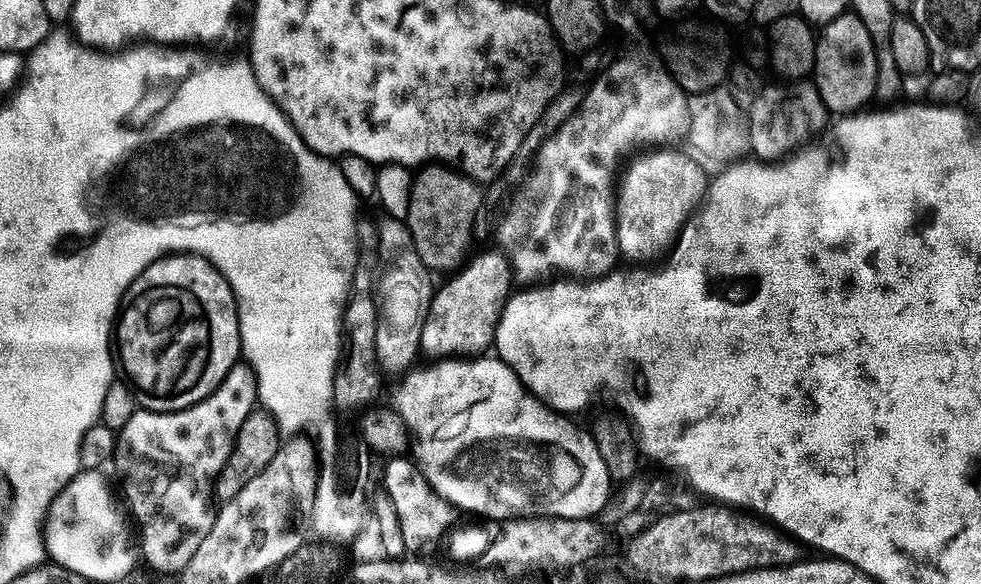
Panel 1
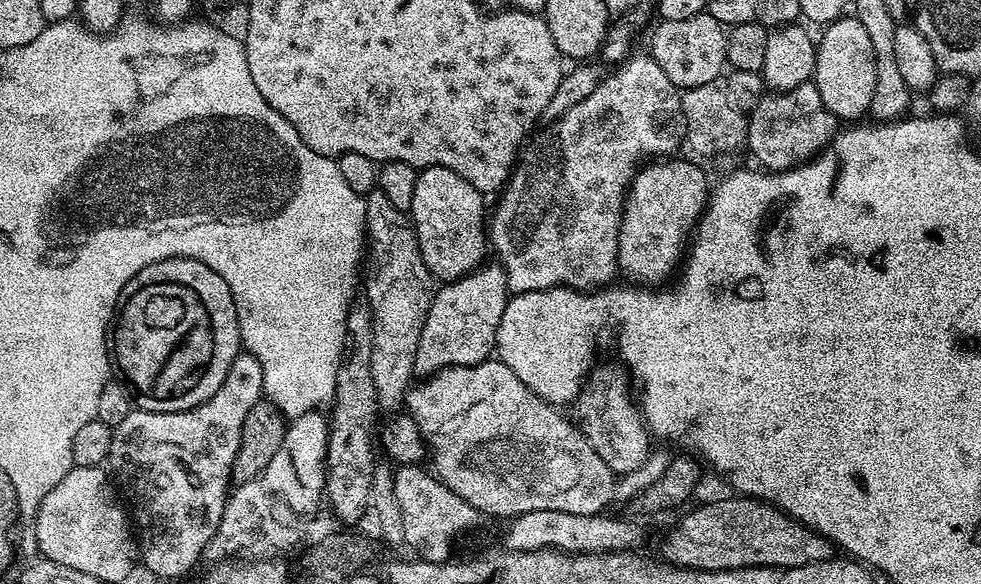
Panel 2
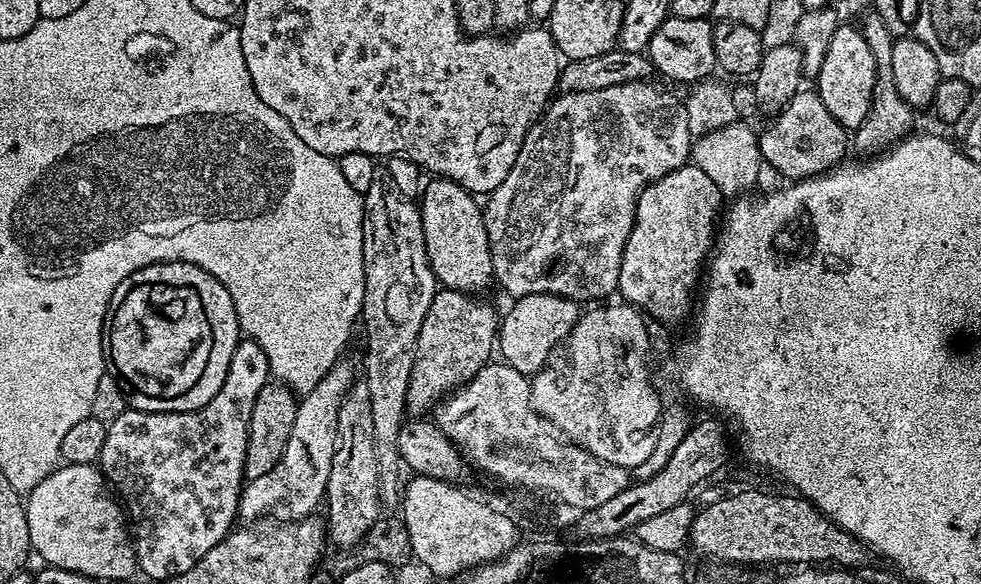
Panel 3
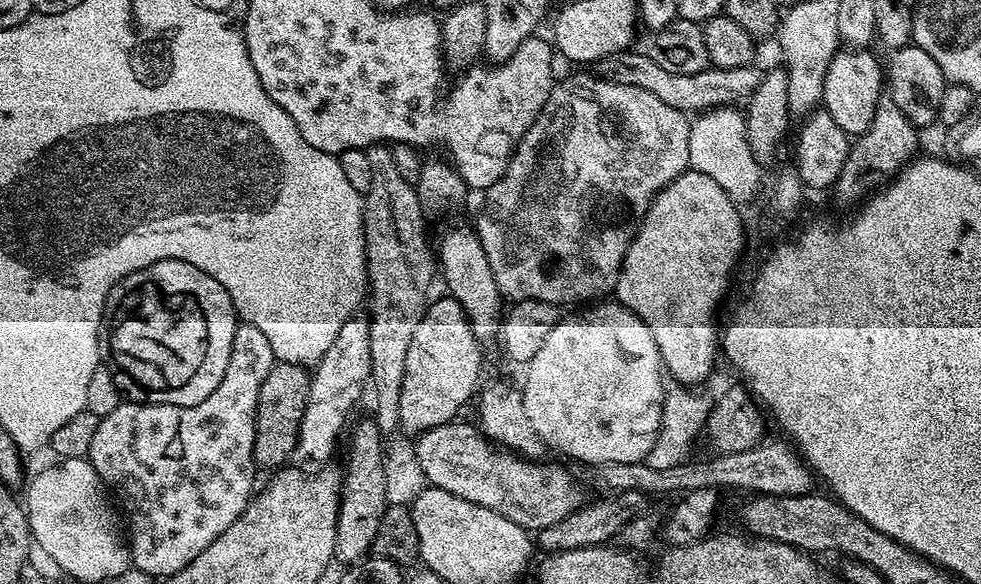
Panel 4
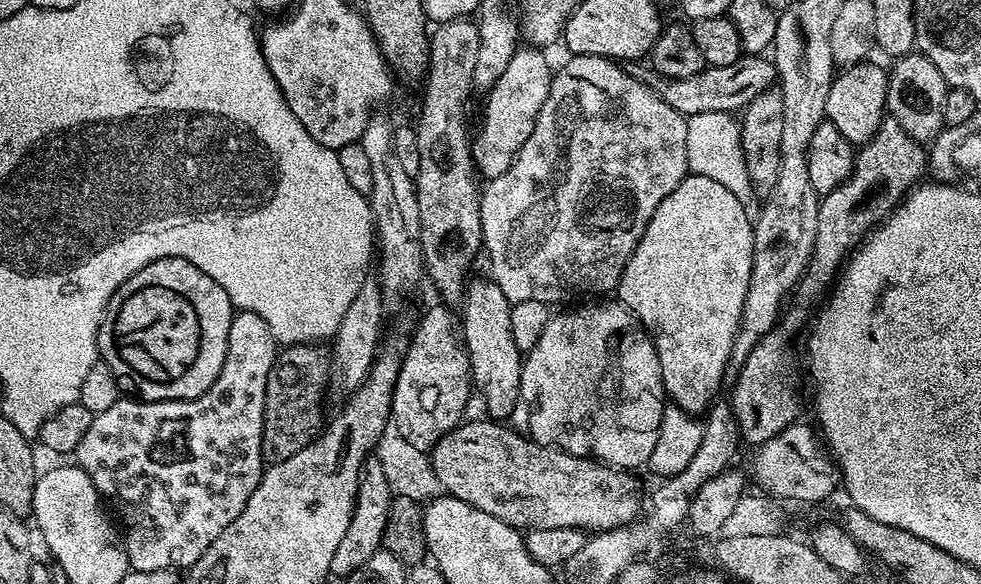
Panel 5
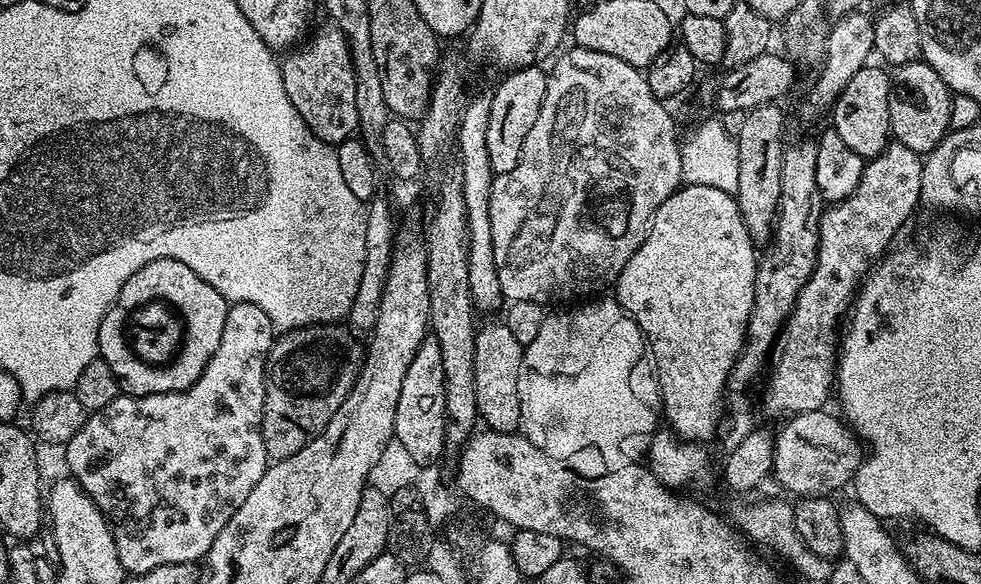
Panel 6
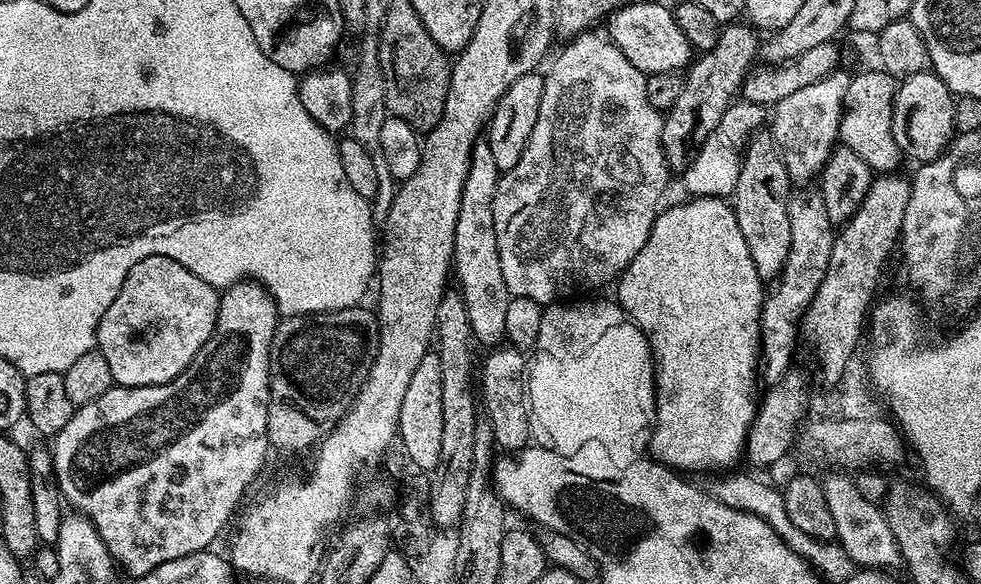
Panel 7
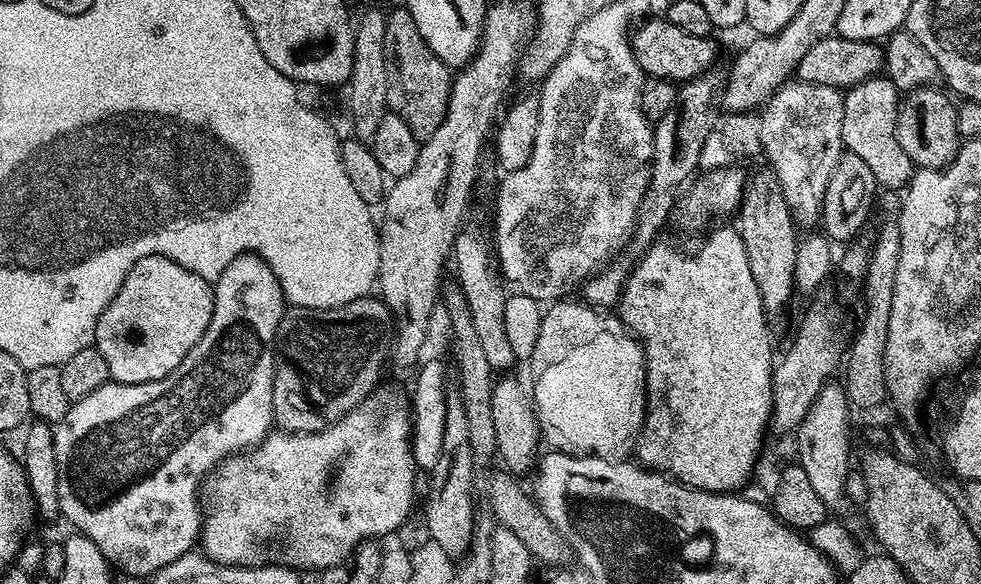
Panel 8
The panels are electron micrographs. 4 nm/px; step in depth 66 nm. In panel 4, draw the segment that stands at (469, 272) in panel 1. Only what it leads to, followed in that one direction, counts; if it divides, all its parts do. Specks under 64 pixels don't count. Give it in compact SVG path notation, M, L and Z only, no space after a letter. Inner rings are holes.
M450 295L441 296L441 300L433 299L427 305L406 355L399 427L411 434L453 423L459 417L456 415L460 407L472 395L473 399L481 387L480 371L484 368L482 342L474 334L460 303Z

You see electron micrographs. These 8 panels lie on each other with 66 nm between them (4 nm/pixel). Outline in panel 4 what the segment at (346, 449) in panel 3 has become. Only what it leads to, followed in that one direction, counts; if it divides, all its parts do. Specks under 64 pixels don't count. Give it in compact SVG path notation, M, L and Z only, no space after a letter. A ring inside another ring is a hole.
M367 418L360 424L360 428L356 428L352 432L352 445L349 446L348 452L348 465L343 465L342 468L342 483L340 486L340 513L338 514L338 526L336 527L336 537L334 538L334 550L336 551L335 559L337 561L341 560L344 566L351 566L367 557L369 553L372 552L372 543L374 542L374 534L378 534L378 522L382 518L382 514L388 509L389 503L387 498L386 490L386 470L384 469L384 458L385 458L385 441L380 441L382 439L382 433L376 422L372 418Z

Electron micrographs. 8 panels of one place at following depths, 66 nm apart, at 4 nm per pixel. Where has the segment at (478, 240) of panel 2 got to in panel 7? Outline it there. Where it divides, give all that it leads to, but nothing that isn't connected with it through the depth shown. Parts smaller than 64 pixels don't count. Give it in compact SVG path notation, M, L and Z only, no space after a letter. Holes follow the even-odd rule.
M496 346L478 368L478 396L482 401L482 412L493 428L495 447L500 450L519 450L529 443L528 401L526 399L526 356L519 348Z

